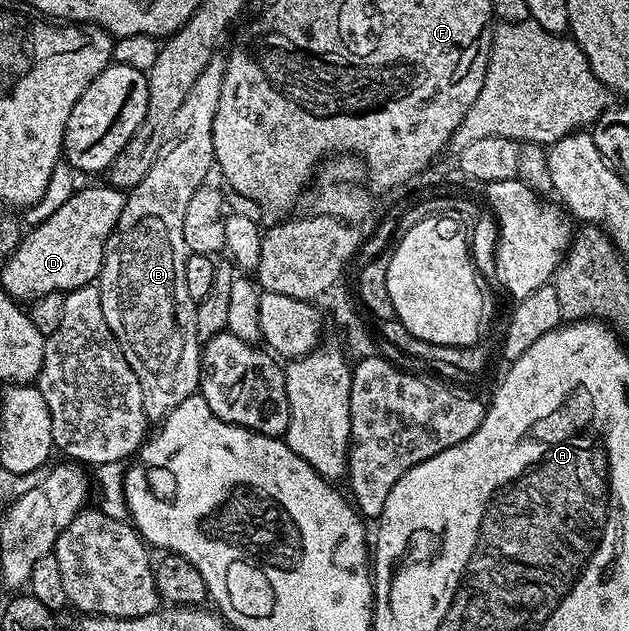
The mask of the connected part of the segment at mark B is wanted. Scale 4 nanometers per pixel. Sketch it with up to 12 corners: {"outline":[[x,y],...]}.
{"outline":[[225,57],[126,194],[96,285],[151,423],[199,393],[185,209]]}

